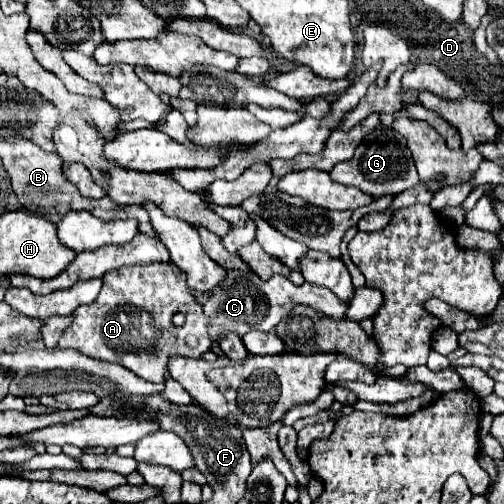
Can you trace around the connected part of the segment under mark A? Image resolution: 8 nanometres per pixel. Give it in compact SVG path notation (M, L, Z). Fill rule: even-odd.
M159 263L159 265L145 265L145 267L121 267L117 271L109 271L103 277L103 287L99 297L91 305L83 305L73 311L73 323L63 331L59 339L59 347L73 347L83 351L89 357L103 359L103 361L115 361L135 375L159 383L167 373L167 361L171 355L185 355L199 359L205 351L211 349L211 339L207 335L207 319L203 315L203 309L199 303L195 303L195 297L191 295L187 287L187 275L179 271L173 263ZM183 313L185 323L181 327L173 325L173 315Z

